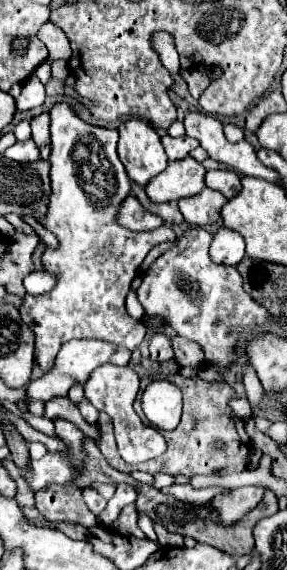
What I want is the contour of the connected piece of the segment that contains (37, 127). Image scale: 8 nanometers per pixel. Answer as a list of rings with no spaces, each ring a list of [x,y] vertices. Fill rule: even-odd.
[[[41,113],[31,121],[33,129],[33,141],[37,143],[41,151],[41,159],[49,159],[49,149],[51,149],[51,139],[49,139],[49,113]]]

